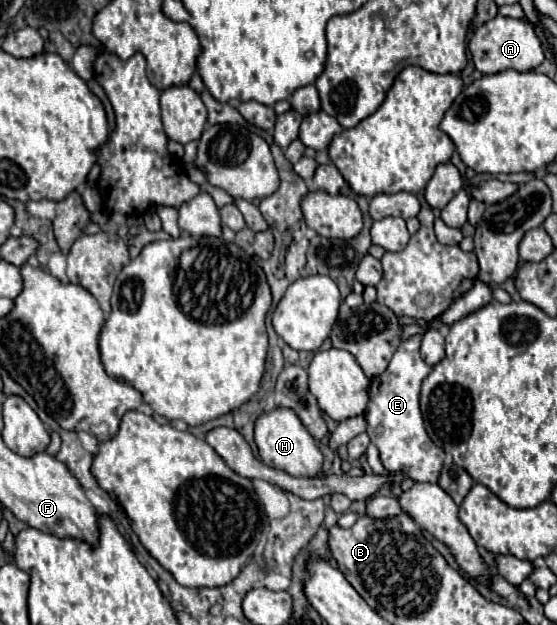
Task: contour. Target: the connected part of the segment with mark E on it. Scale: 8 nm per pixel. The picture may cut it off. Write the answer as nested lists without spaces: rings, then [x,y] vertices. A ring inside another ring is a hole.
[[[415,334],[413,338],[401,342],[387,370],[371,380],[365,418],[367,418],[367,436],[377,446],[385,470],[389,470],[391,474],[401,474],[403,478],[411,478],[415,482],[435,484],[443,468],[445,452],[433,444],[423,426],[423,415],[419,404],[421,382],[431,372],[431,368],[421,358],[419,349],[421,340],[423,335]]]

